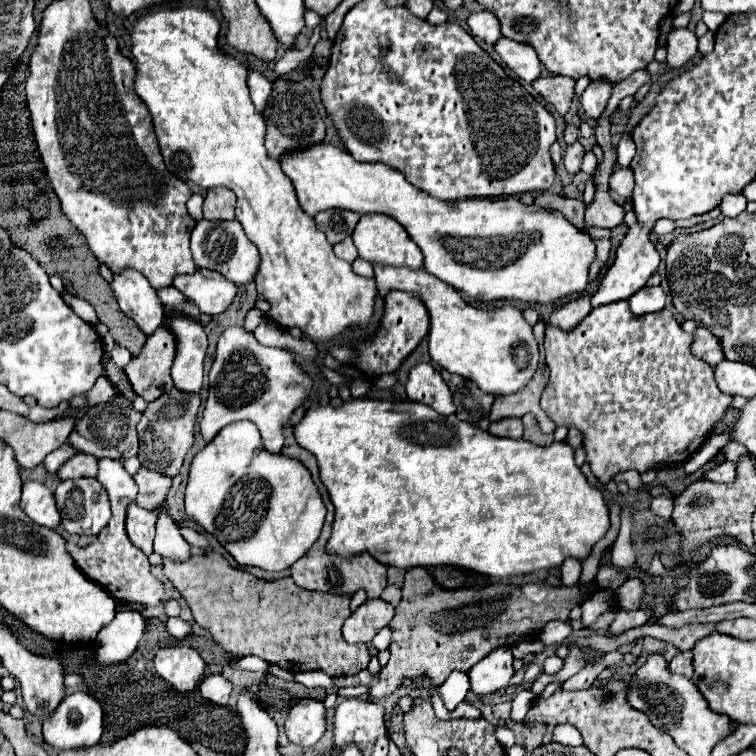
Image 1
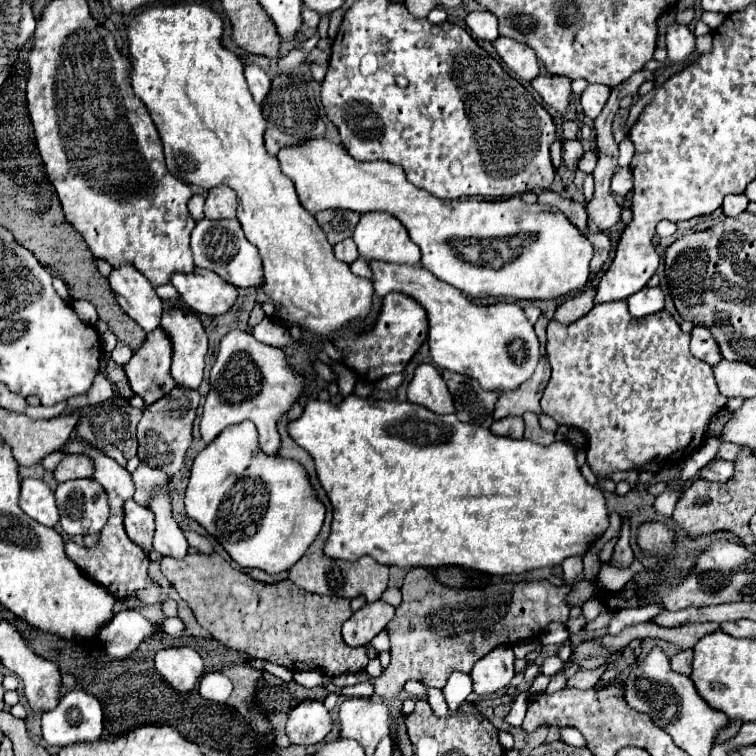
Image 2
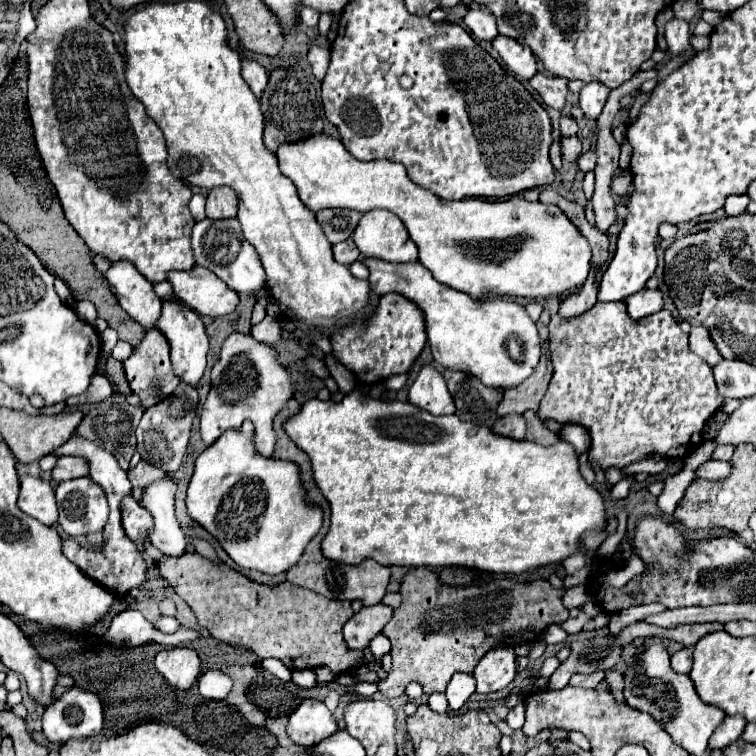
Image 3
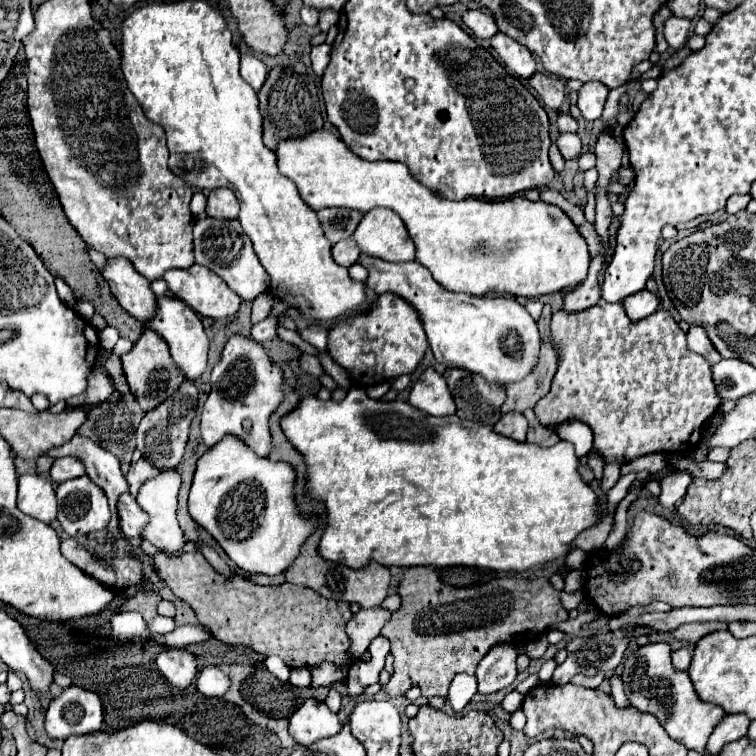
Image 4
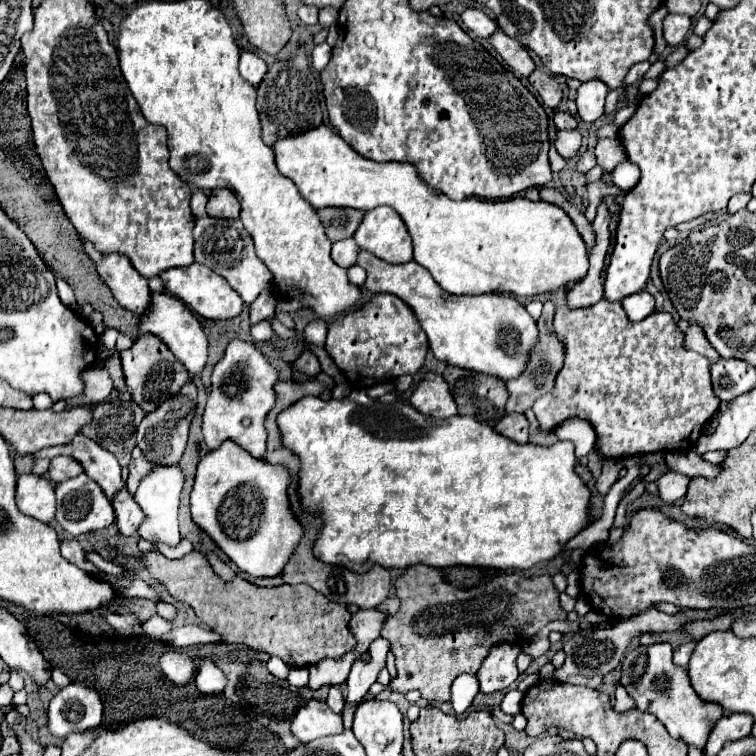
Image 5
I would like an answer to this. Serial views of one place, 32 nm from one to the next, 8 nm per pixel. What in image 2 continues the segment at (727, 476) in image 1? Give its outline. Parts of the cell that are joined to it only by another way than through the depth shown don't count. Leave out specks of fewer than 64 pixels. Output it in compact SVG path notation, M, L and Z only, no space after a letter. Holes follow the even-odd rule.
M714 460L700 470L700 476L706 480L712 480L712 482L728 482L734 476L734 462Z

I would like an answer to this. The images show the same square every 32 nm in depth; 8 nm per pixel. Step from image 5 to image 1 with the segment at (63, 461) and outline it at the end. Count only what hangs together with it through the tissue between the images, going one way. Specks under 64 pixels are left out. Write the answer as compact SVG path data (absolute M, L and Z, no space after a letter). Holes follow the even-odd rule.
M78 452L74 458L70 458L70 460L60 468L58 478L60 478L60 480L66 480L66 478L84 478L84 476L96 478L96 474L98 474L98 460L96 460L96 456Z

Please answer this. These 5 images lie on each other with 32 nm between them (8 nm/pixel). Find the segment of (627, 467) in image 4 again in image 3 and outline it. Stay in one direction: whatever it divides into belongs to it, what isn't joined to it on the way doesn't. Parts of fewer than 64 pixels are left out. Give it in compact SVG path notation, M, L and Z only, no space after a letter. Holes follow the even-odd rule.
M652 456L652 458L645 458L638 462L633 462L630 466L627 466L622 471L625 474L638 474L646 472L649 475L656 475L661 473L667 466L668 461L662 456Z

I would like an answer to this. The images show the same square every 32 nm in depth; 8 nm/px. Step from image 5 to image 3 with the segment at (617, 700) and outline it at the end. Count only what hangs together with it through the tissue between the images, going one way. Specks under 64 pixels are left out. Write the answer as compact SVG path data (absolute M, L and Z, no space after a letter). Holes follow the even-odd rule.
M608 670L608 674L606 674L606 682L608 682L608 686L612 688L612 692L614 692L614 696L616 698L620 698L620 700L624 700L624 696L622 696L622 674L618 672L618 670Z

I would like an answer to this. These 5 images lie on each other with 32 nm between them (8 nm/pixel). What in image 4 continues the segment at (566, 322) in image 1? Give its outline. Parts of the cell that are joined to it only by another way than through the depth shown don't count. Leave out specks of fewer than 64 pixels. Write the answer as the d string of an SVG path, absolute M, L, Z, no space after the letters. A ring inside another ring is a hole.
M592 258L588 280L584 280L584 284L580 284L580 288L576 288L564 296L562 310L566 314L576 314L586 308L592 308L600 300L600 284L598 284L600 270L602 270L602 258Z

